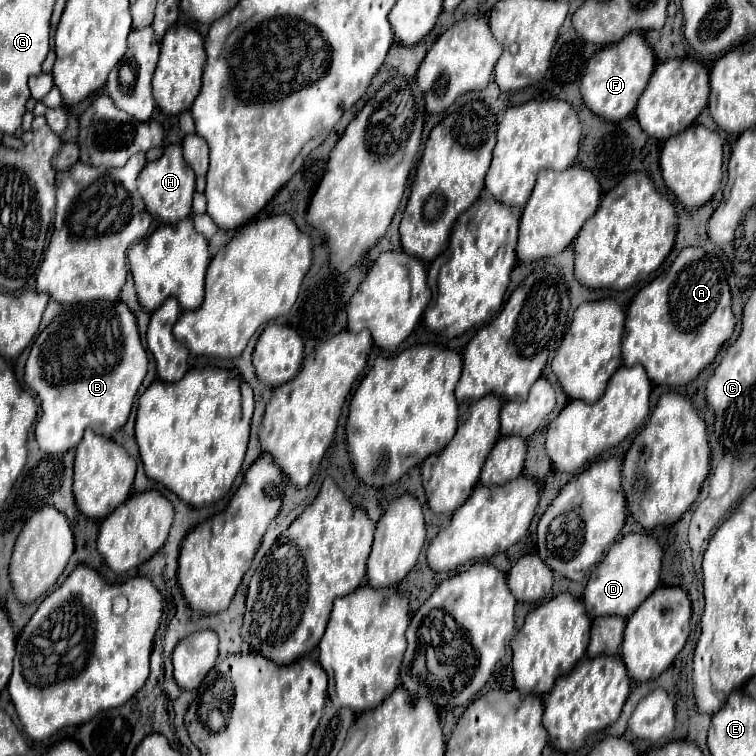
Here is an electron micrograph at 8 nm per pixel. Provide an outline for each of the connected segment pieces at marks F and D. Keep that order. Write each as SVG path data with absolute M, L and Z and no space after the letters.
M631 32L627 38L599 48L589 60L585 74L581 78L581 94L585 106L599 118L609 122L619 122L633 114L639 96L643 94L653 70L655 54L641 32Z
M627 534L619 542L615 542L587 580L583 592L583 604L587 614L591 618L603 614L629 618L635 612L635 608L659 586L661 556L661 546L645 534Z

